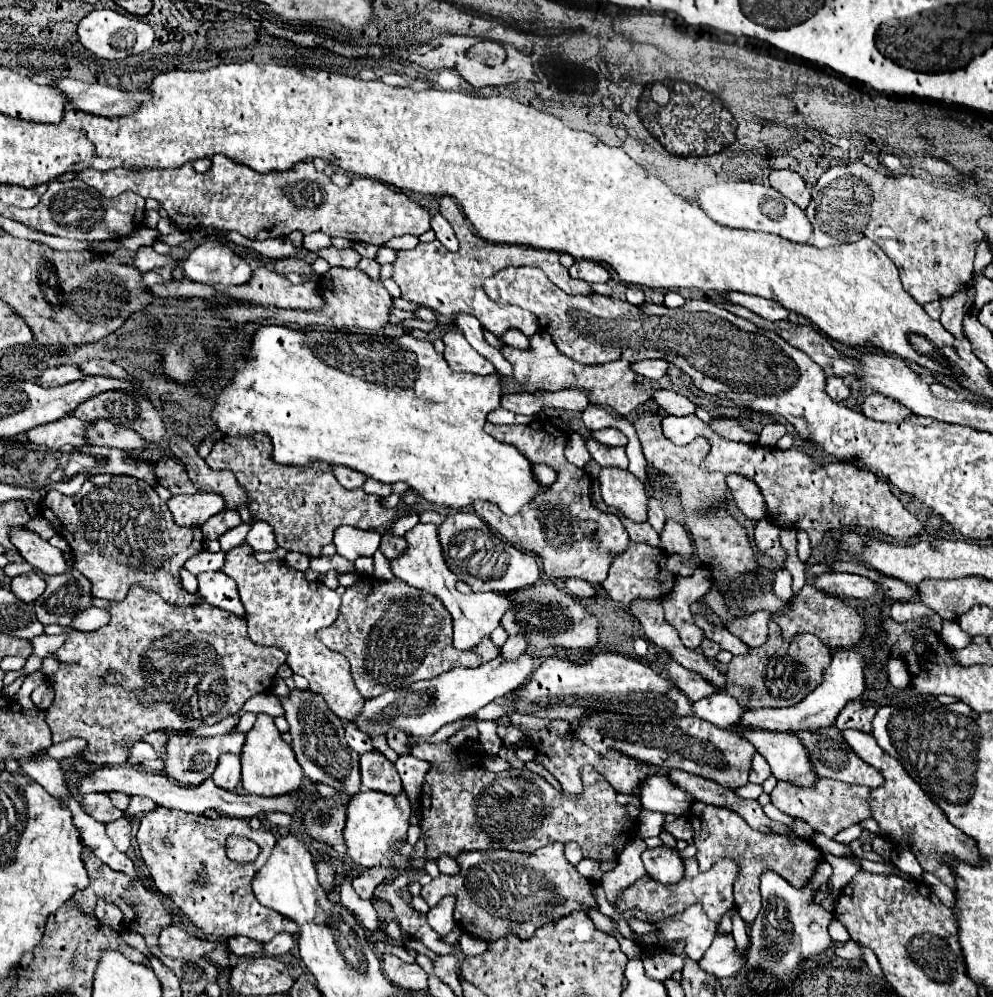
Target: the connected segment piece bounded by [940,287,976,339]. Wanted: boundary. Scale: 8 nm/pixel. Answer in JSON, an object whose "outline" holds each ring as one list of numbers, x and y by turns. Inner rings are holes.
{"outline":[[970,287,966,291,964,289,962,291,956,291,952,297,948,297,948,299,942,301,940,323,956,339,962,339,964,337,964,333,962,333,962,319,964,319,964,313,968,309,972,309,974,297,976,297,976,291,974,291,974,287]]}

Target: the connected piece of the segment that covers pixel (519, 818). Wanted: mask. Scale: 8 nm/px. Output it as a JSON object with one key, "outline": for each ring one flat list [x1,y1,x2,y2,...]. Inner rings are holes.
{"outline":[[446,741,438,745,416,745,412,749,412,755,424,761,432,763,432,769,428,771,424,779,424,791,422,791,422,821,420,829,422,835,408,855,410,867,416,871,424,869,424,863,436,861,440,855,456,857,462,851,488,851,488,849,508,849,508,851,524,851,532,853,540,847,546,847,554,841,558,843,568,843,576,841,582,847,584,857,594,859,594,861,608,861,616,859,618,853,624,849,624,843,634,837,636,821,628,821,628,815,624,815,624,805,618,805,616,793,596,769,584,769,582,781,584,781,584,791,578,795,570,793,558,793,544,777,528,771,528,769,508,769,504,773,490,773,482,767,480,755,474,755,476,763,472,767,462,767,462,759,470,757,468,751,458,751,452,749]]}

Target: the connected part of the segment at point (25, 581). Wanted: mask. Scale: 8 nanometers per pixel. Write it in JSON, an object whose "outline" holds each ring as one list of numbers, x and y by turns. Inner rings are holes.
{"outline":[[24,573,14,577,10,587,16,593,16,597,20,597,24,603,34,603,44,593,46,583,38,573]]}

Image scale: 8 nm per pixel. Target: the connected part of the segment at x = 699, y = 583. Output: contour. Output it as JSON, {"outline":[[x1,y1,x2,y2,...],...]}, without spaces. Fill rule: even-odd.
{"outline":[[698,567,692,577,678,577,670,597,666,597,662,601,666,621,678,631,680,641,688,649,698,649,704,639,702,629,696,627,696,623,692,619,690,605,694,601,698,601,700,597,704,597,708,589,710,589,708,573]]}

